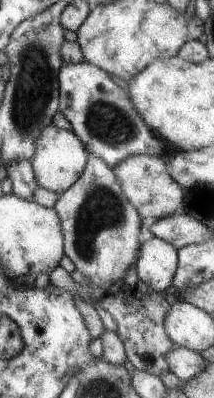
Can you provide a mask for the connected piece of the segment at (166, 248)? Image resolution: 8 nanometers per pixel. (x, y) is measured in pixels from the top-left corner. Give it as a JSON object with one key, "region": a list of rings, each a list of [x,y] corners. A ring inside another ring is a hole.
{"region":[[[152,237],[139,252],[137,275],[150,289],[162,292],[173,285],[179,257],[177,248],[170,242]]]}

